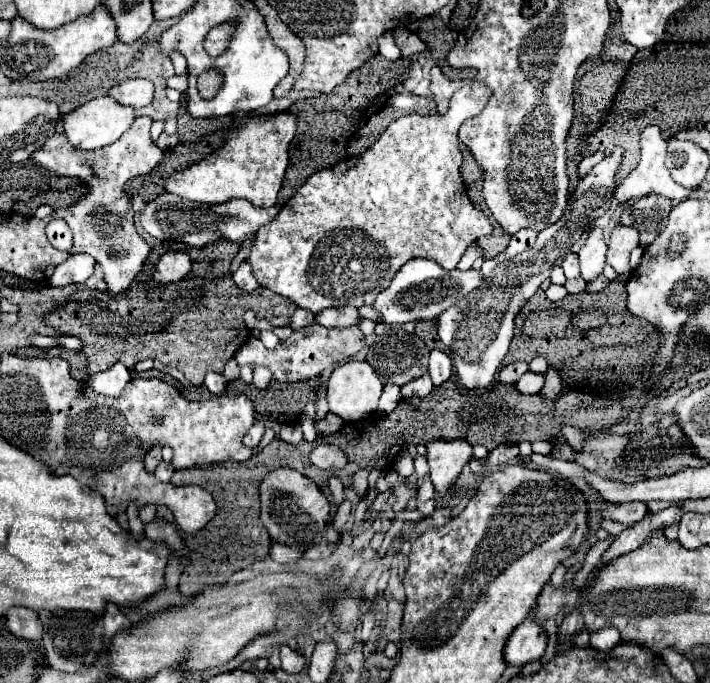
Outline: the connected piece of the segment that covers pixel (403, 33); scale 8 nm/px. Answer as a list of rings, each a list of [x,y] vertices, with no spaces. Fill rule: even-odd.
[[[405,28],[395,30],[395,42],[401,48],[401,56],[403,58],[409,58],[411,54],[419,54],[419,52],[427,50],[427,46],[423,44],[423,40],[417,34],[413,34],[413,32],[405,30]]]

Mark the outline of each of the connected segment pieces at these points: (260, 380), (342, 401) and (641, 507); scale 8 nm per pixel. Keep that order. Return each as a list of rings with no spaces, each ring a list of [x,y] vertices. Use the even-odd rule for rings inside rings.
[[[255,366],[253,368],[253,384],[257,388],[261,388],[261,390],[269,388],[271,386],[271,380],[273,380],[273,374],[271,374],[269,368],[265,368],[265,366]]]
[[[347,362],[333,370],[333,374],[327,380],[327,398],[329,398],[329,410],[343,418],[343,422],[359,422],[365,418],[371,418],[377,412],[377,404],[381,398],[383,384],[375,370],[367,362]]]
[[[599,502],[601,514],[604,519],[617,520],[621,524],[633,526],[639,520],[639,512],[646,514],[647,506],[642,502],[633,502],[633,504],[623,504],[623,506],[611,506],[606,502]]]

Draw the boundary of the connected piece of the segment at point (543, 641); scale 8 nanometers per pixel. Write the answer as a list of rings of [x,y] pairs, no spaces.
[[[525,618],[507,640],[505,646],[505,660],[509,666],[523,666],[539,656],[543,656],[549,642],[549,634],[545,628],[531,618]]]

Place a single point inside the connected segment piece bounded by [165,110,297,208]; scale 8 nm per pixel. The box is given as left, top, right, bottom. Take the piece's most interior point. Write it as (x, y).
(251, 164)

